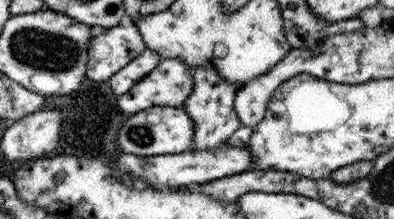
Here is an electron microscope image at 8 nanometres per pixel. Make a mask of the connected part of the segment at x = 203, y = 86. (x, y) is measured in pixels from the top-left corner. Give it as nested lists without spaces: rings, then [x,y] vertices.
[[[206,62],[202,66],[196,66],[191,71],[193,87],[192,93],[186,97],[186,101],[182,103],[182,109],[186,110],[186,114],[193,122],[192,130],[192,150],[208,150],[208,148],[216,148],[220,144],[224,144],[224,141],[241,126],[236,112],[234,112],[234,95],[240,88],[238,84],[232,84],[228,80],[224,80],[222,76],[216,74],[216,68]]]

